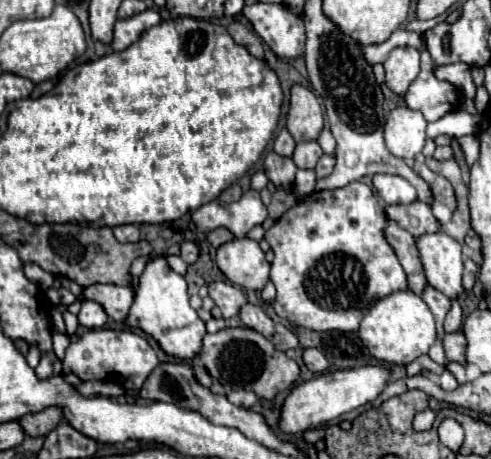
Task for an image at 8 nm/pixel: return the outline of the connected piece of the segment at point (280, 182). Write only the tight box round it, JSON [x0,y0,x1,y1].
[264,152,298,186]

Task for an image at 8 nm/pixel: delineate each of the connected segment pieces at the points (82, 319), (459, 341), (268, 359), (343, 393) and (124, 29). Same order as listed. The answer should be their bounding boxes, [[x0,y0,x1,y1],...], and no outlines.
[[78,300,108,328],[444,332,466,366],[198,328,300,400],[278,366,390,434],[112,10,162,50]]

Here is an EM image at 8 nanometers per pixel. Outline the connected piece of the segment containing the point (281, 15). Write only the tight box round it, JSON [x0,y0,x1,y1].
[242,4,304,58]

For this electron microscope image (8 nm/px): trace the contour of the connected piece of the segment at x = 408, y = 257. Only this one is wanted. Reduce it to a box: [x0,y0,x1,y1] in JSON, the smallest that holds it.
[386,222,428,296]

